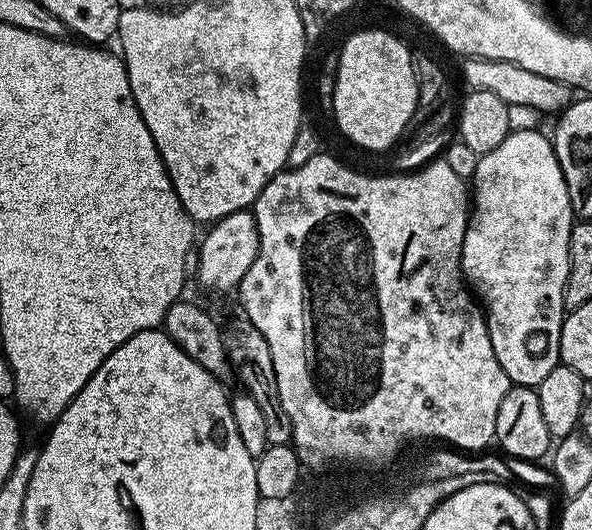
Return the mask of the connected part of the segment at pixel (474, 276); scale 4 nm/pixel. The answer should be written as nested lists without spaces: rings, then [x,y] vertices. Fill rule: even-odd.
[[[522,128],[512,130],[496,146],[496,150],[483,152],[478,157],[478,165],[472,179],[472,211],[470,220],[466,224],[466,233],[464,234],[464,246],[462,247],[462,274],[472,289],[473,295],[480,301],[486,317],[488,334],[492,338],[492,350],[496,350],[496,362],[500,362],[500,370],[508,374],[511,385],[519,388],[537,389],[548,374],[560,363],[558,355],[560,354],[560,330],[564,319],[564,290],[566,289],[566,279],[570,269],[570,255],[568,246],[570,245],[570,229],[574,227],[576,217],[570,209],[570,199],[568,198],[568,186],[564,182],[564,174],[560,170],[560,162],[554,153],[554,142],[549,135],[537,132],[534,128]]]

